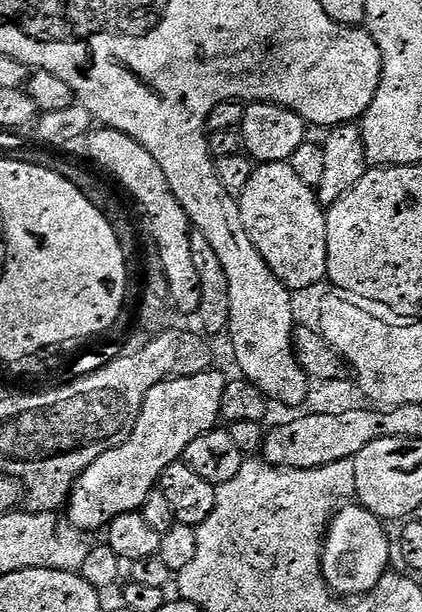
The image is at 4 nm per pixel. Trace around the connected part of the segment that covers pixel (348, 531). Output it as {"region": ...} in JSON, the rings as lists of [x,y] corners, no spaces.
{"region":[[[352,503],[341,504],[333,512],[328,531],[324,534],[324,554],[320,557],[328,585],[340,595],[368,593],[376,584],[379,586],[385,580],[388,556],[394,553],[393,546],[392,549],[388,546],[388,533],[383,525],[385,522],[363,503],[348,504]]]}

